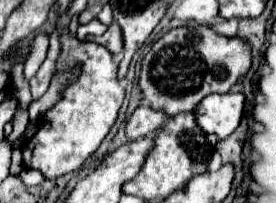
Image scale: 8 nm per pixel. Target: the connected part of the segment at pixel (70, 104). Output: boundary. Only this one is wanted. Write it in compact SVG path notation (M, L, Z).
M68 28L62 32L60 42L62 54L58 58L56 70L66 70L68 66L80 62L80 78L62 94L60 102L40 118L36 134L22 148L24 164L28 168L40 170L48 180L78 170L84 160L96 152L104 136L114 126L116 114L124 100L124 86L116 78L114 56L104 46L70 38Z

